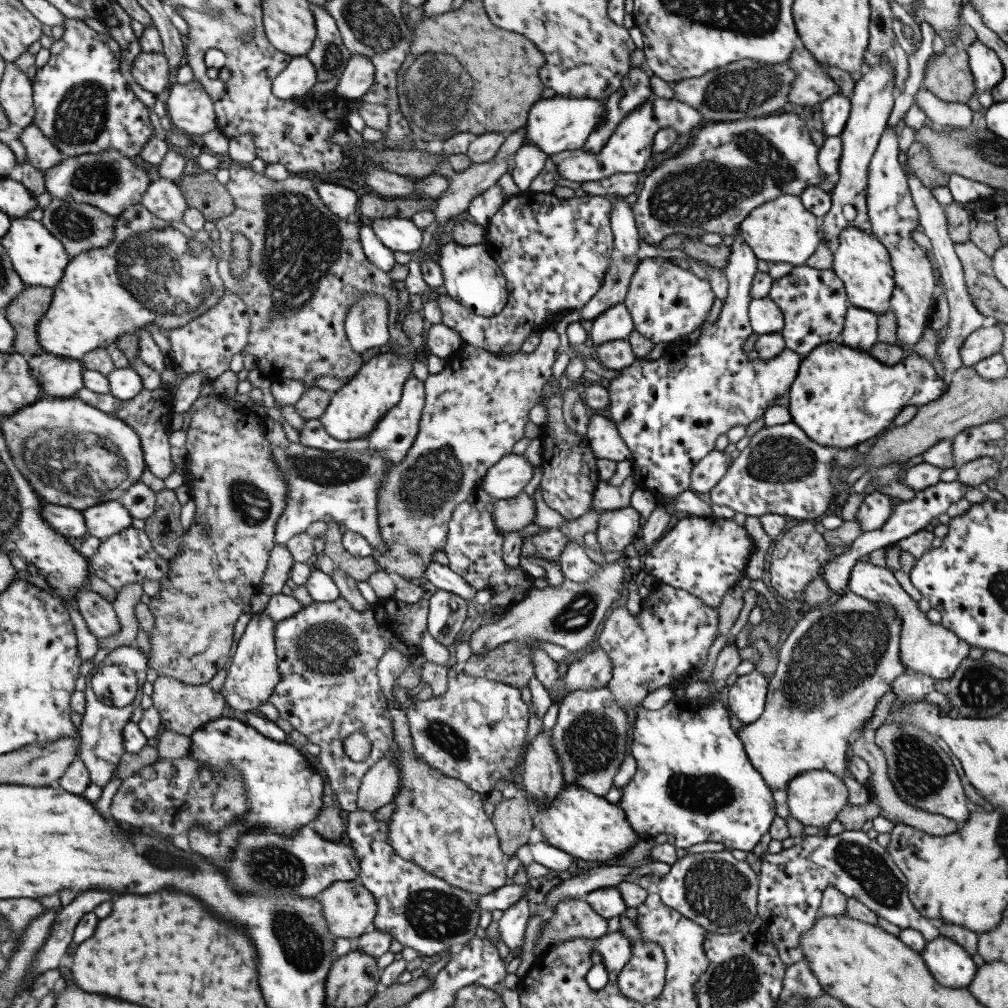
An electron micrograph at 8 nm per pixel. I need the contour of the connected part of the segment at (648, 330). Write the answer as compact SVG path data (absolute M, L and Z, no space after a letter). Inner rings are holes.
M641 256L631 276L623 303L635 331L653 344L667 344L698 328L705 321L713 298L710 284L699 280L687 269L677 268L663 257Z

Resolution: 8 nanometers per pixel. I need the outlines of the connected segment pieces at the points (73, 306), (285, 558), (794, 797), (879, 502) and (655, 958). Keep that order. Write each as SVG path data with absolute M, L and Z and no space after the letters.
M138 203L129 206L124 212L116 216L113 230L113 239L111 239L109 245L80 252L70 257L69 262L67 262L68 264L63 272L61 281L52 289L49 306L47 310L45 310L43 316L39 318L37 328L35 328L37 343L41 346L42 352L51 353L58 357L69 357L70 359L77 359L79 361L83 354L87 354L87 352L95 348L110 350L117 336L121 336L121 334L135 334L137 330L145 328L145 326L151 324L151 322L153 322L159 330L173 330L173 328L179 328L179 326L191 322L193 318L201 316L203 312L209 310L211 306L215 306L215 304L219 302L219 298L226 292L223 288L223 282L220 280L217 273L217 262L219 258L221 258L221 249L210 240L208 233L204 229L193 231L187 228L181 219L172 220L172 222L161 220L159 217L149 212L149 210L146 210L143 205Z
M274 544L269 551L258 590L267 596L279 594L293 563L294 560L285 544Z
M809 770L797 774L786 784L788 813L802 826L816 826L818 829L835 820L836 814L847 804L847 789L837 775L827 770Z
M873 492L863 497L853 520L859 523L861 532L878 529L889 518L891 501L883 493Z
M621 914L619 915L619 923L621 924L619 931L629 939L631 958L621 968L621 972L617 974L617 989L621 991L621 995L625 995L629 1000L639 1002L642 1005L655 1002L664 985L666 971L664 952L655 942L645 942L641 938L641 930L637 926L637 920L630 920L624 914Z

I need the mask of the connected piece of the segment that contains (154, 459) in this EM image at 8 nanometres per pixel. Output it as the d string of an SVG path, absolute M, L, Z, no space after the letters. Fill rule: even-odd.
M159 386L155 390L141 388L139 392L129 400L121 402L121 408L113 416L130 426L139 437L145 468L163 480L176 468L169 455L169 442L166 426L172 416L172 396L166 387Z

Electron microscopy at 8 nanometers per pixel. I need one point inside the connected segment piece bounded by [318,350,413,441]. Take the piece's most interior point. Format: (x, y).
(354, 408)

